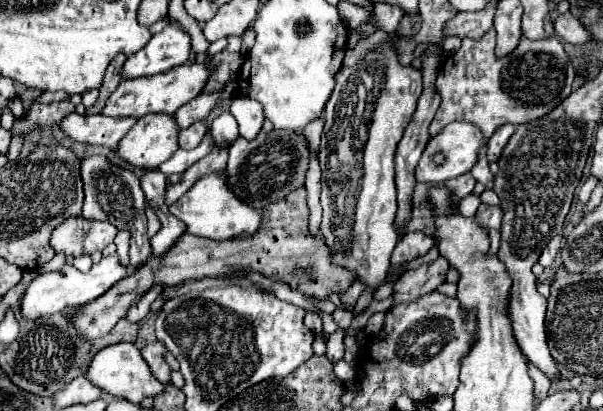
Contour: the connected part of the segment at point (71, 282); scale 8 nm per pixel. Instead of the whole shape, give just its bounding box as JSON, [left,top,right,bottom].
[20,254,128,320]

